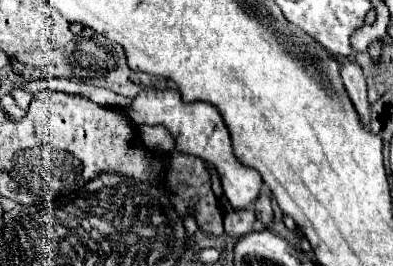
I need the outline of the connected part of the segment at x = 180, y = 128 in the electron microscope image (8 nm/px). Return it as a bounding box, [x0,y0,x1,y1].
[127,87,263,211]

